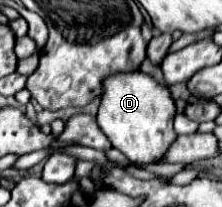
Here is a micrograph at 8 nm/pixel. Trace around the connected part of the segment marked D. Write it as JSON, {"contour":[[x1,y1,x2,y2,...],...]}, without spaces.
{"contour":[[140,71,116,73,104,81,102,103,98,109,98,127,108,137,112,147,126,155,134,167,162,161,170,143,177,137,176,131,172,129,174,115,176,105,168,87,158,85,150,75]]}

